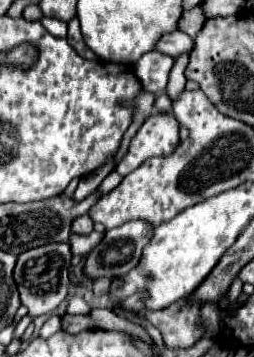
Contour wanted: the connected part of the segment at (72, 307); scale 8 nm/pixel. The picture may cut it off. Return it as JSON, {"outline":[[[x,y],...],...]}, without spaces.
{"outline":[[[73,295],[71,299],[69,299],[69,305],[67,305],[67,313],[73,313],[73,315],[87,315],[91,311],[91,307],[85,303],[85,299],[83,297],[79,297],[79,295]]]}

